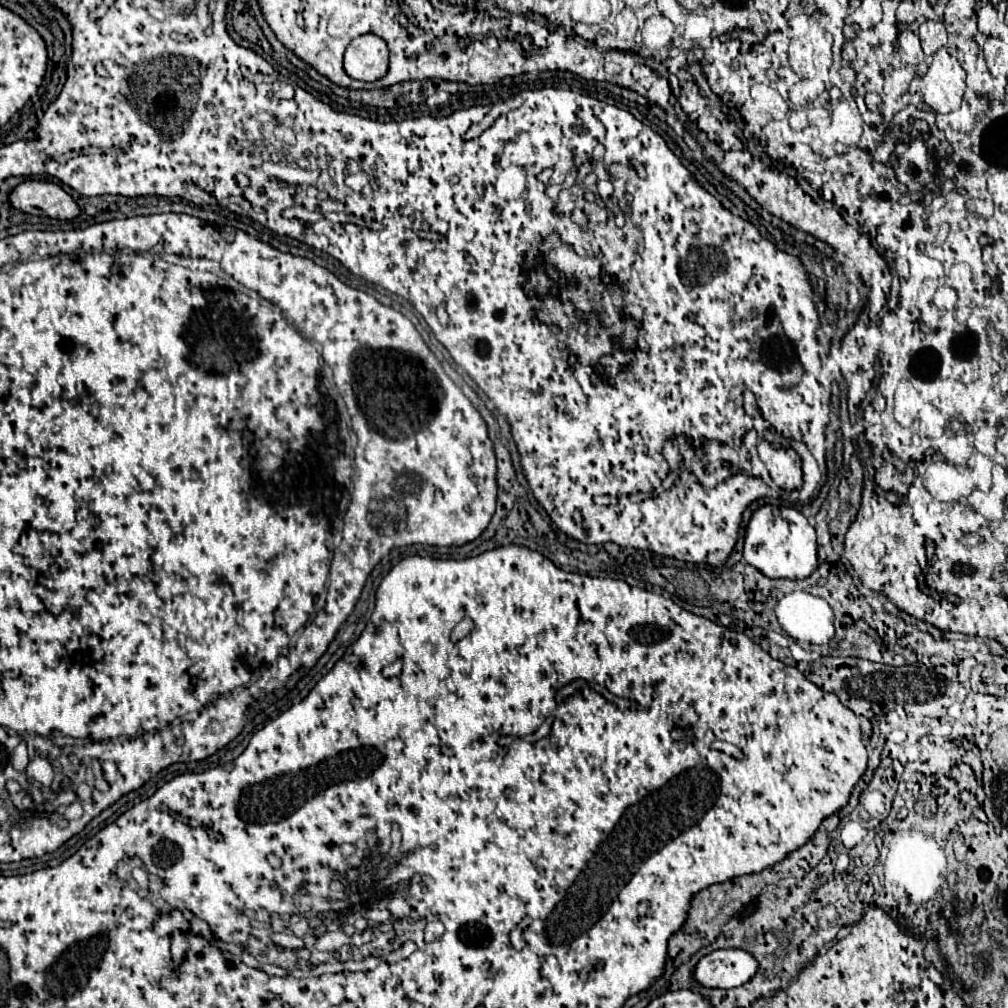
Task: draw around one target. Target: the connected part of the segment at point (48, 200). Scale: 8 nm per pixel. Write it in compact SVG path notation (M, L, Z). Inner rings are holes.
M24 181L20 183L12 195L10 203L28 213L38 217L52 217L52 219L74 219L80 215L80 207L76 201L56 183L52 181Z

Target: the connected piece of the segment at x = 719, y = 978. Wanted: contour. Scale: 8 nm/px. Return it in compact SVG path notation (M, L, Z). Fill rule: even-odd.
M718 949L702 957L694 979L704 987L732 989L748 983L758 971L758 961L744 949Z

